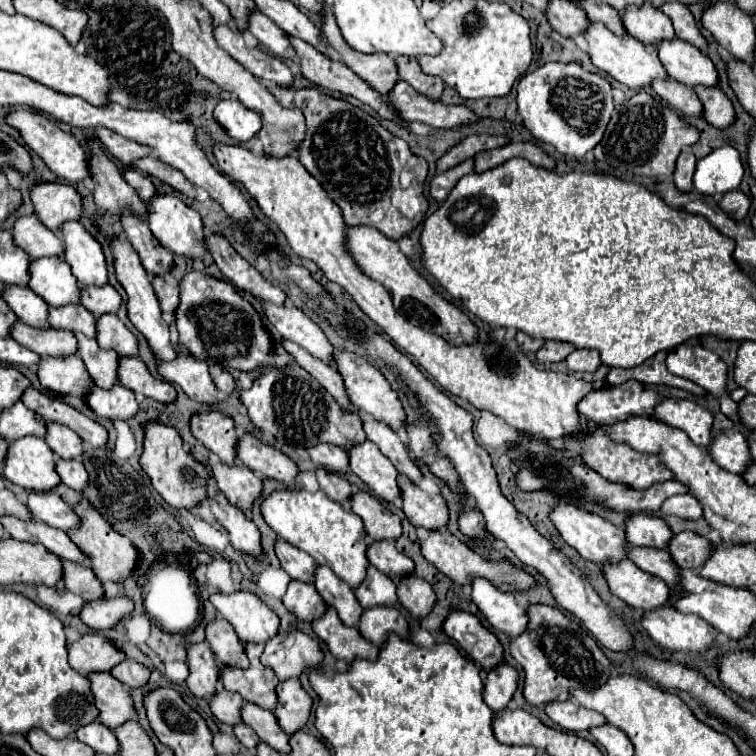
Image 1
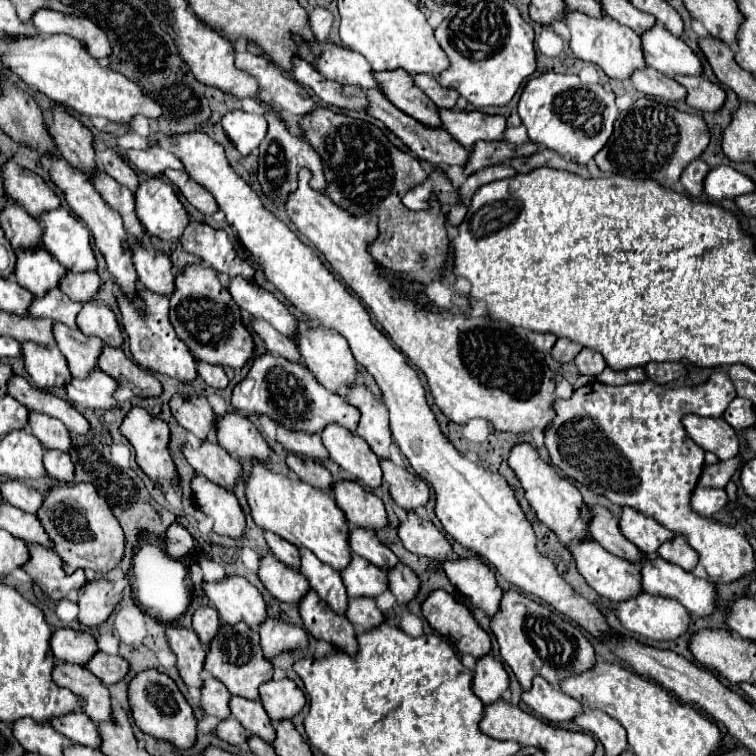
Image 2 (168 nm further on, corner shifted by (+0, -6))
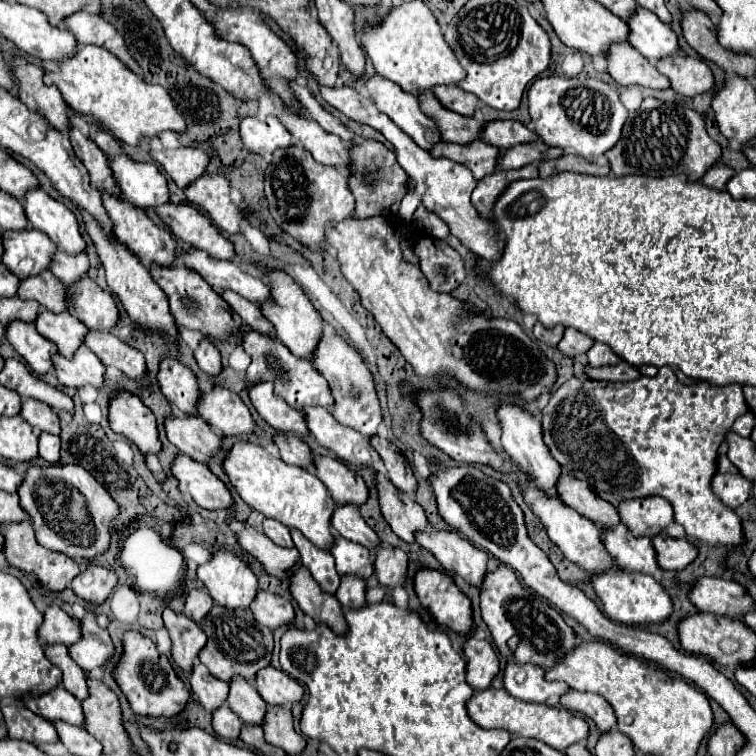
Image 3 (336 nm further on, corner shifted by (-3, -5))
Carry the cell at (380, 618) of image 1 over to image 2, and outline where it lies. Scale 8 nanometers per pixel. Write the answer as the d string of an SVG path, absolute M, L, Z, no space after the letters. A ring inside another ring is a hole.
M350 598L346 618L354 624L356 630L360 630L360 626L374 628L376 624L384 622L384 616L378 610L374 598Z

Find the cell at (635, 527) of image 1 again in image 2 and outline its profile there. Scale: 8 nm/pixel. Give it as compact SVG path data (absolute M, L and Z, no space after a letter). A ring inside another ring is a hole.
M632 508L622 510L620 530L630 542L634 542L646 554L654 554L662 542L674 538L674 534L668 528L660 526L660 522Z

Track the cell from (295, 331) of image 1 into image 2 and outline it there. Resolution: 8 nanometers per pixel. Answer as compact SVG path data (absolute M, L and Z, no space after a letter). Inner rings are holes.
M242 276L230 278L228 292L232 294L234 302L242 310L248 310L256 318L264 318L284 336L296 334L298 326L292 320L294 316L290 314L290 310L272 292L268 292L266 288L262 288L254 280L246 280Z

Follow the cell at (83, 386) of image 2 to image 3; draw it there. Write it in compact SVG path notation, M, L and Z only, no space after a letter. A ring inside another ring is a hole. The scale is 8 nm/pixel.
M87 347L79 349L79 353L73 359L65 359L55 353L53 363L55 363L57 379L65 387L73 387L73 389L81 389L85 385L91 385L95 389L103 387L105 367Z

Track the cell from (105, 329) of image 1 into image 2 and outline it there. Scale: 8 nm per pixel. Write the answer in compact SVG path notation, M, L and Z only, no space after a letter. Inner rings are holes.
M96 298L92 302L82 304L76 324L86 336L98 336L104 344L114 346L114 348L122 346L124 338L122 338L120 324L118 324L114 312Z

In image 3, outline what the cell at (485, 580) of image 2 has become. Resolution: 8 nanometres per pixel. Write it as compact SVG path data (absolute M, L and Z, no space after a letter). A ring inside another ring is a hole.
M433 527L425 533L417 533L417 543L431 551L445 571L453 571L473 587L481 589L489 561L485 551L477 549L455 531L437 531Z

